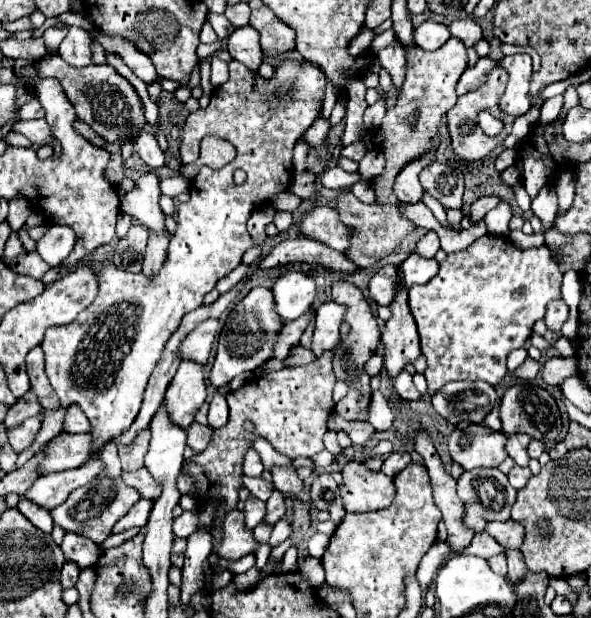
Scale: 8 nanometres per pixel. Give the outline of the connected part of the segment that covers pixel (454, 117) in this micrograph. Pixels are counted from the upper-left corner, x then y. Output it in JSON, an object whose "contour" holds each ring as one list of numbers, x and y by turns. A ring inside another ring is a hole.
{"contour":[[494,68,494,70,488,74,488,80,486,80,478,90,468,92,468,94,464,94,464,96,458,96,456,106,446,114,446,118,448,118,448,130,450,130,450,136,452,136,452,148,454,148,454,152,456,152,462,160,480,160,480,158,488,156,488,154,490,154,498,144,502,144,502,140,510,134,514,118,512,118,512,116,504,116,504,114,500,112,500,108,498,108,498,96,502,96,504,88,506,88,506,72,502,72,500,68],[478,110,488,110,494,118,502,120,504,130,502,130,498,136,494,136,494,138,486,136,486,134,482,132,482,128,478,126,478,120,476,120]]}

